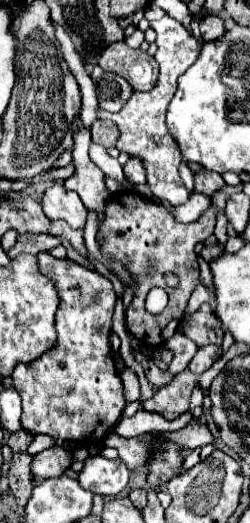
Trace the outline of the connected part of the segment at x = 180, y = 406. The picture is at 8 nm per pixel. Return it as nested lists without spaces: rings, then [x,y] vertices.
[[[224,356],[204,374],[192,374],[190,370],[182,370],[178,372],[168,384],[164,384],[150,400],[142,402],[142,408],[148,412],[158,412],[162,414],[166,420],[174,420],[180,414],[184,414],[188,410],[190,404],[190,394],[192,390],[198,386],[202,390],[206,390],[210,386],[210,382],[216,378],[216,374],[226,366],[228,360],[224,360]]]

